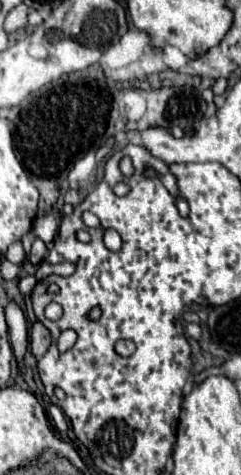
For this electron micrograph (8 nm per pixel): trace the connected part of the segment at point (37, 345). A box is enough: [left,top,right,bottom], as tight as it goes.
[31,321,49,359]

